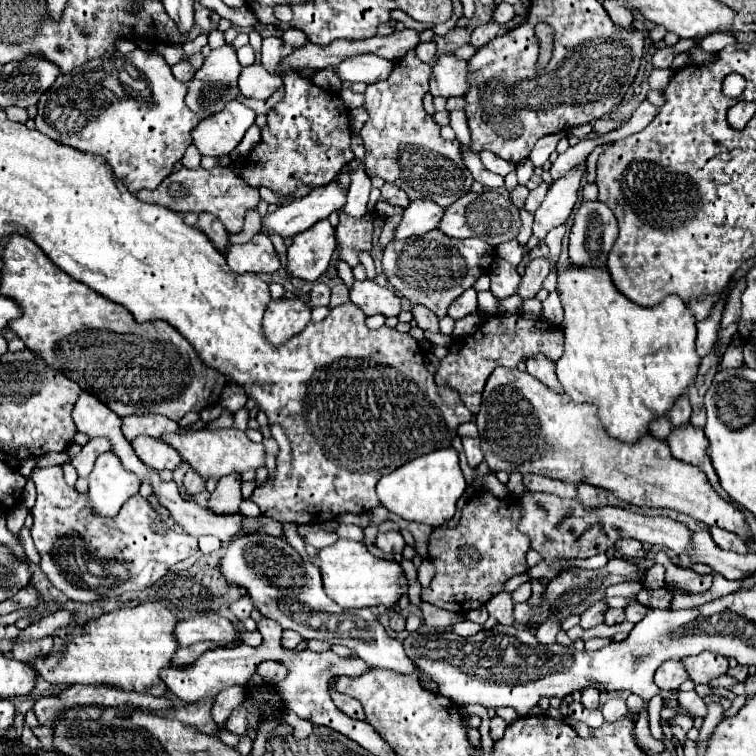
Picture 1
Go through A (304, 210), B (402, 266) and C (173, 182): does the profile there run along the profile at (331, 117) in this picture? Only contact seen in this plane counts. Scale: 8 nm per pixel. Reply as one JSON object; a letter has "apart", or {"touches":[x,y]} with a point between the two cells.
{"A":{"touches":[314,188]},"B":"apart","C":{"touches":[246,183]}}

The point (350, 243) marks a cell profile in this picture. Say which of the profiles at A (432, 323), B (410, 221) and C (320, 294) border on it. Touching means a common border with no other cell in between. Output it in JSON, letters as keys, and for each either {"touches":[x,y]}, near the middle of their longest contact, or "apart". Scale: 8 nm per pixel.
{"A":"apart","B":"apart","C":"apart"}

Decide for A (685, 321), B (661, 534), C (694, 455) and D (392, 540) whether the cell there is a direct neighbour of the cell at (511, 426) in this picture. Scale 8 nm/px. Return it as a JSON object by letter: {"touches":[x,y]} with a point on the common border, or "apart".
{"A":{"touches":[600,420]},"B":{"touches":[550,477]},"C":{"touches":[702,471]},"D":"apart"}

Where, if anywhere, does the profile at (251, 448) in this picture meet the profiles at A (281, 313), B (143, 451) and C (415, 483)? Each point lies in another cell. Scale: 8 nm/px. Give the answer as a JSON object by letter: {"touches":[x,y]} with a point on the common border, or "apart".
{"A":"apart","B":{"touches":[172,447]},"C":"apart"}

